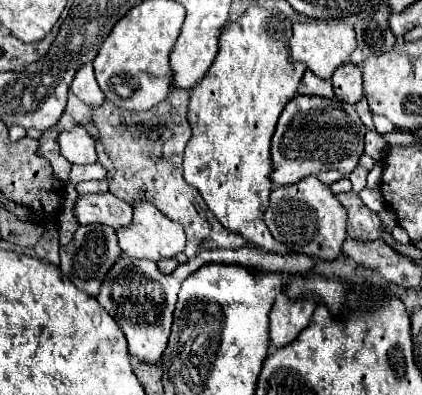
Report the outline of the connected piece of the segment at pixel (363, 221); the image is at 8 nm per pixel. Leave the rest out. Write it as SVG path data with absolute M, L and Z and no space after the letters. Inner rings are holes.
M355 191L339 193L337 199L345 207L347 219L347 235L357 241L377 241L381 239L381 221L377 213L373 213Z

